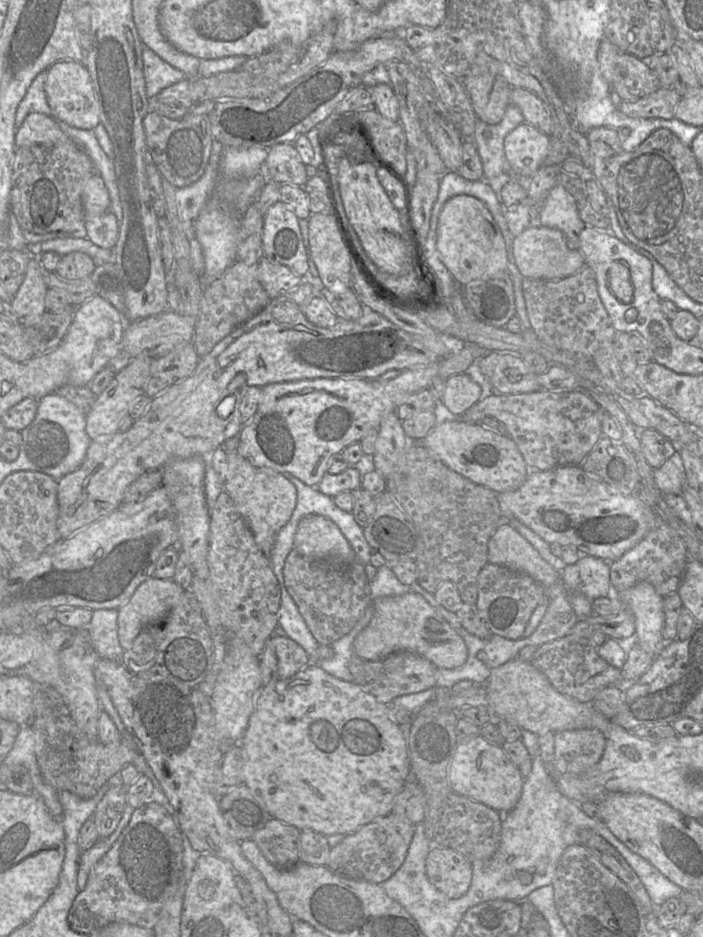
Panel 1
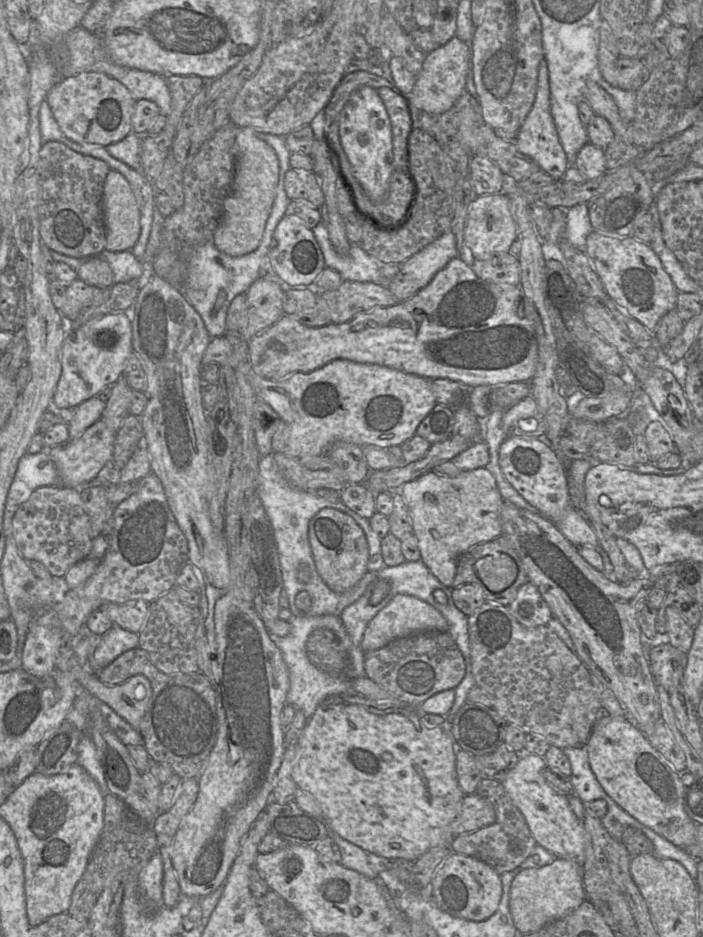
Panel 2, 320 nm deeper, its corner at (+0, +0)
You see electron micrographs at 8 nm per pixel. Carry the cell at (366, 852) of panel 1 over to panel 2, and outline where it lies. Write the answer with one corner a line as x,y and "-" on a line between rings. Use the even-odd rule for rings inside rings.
476,794
465,795
461,808
451,824
451,832
456,837
489,826
495,820
495,810
489,802

